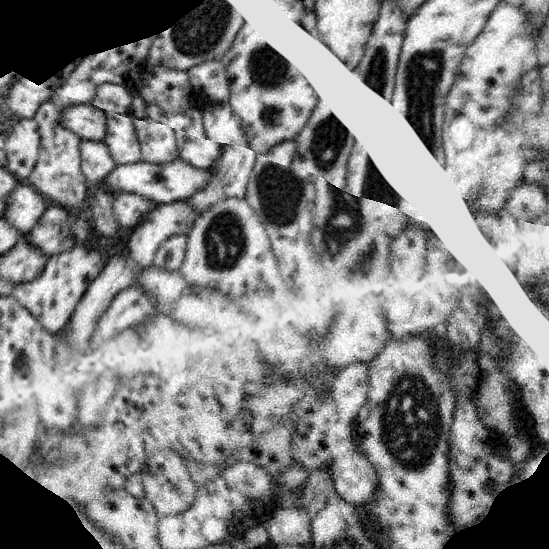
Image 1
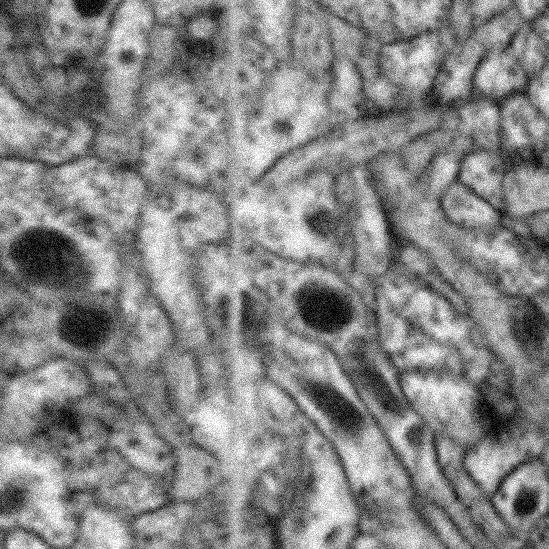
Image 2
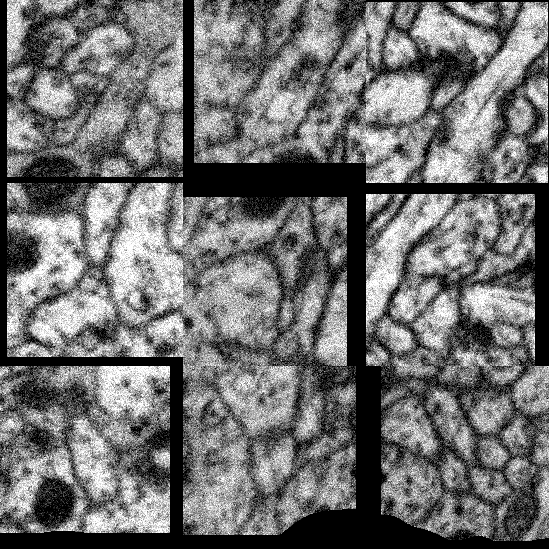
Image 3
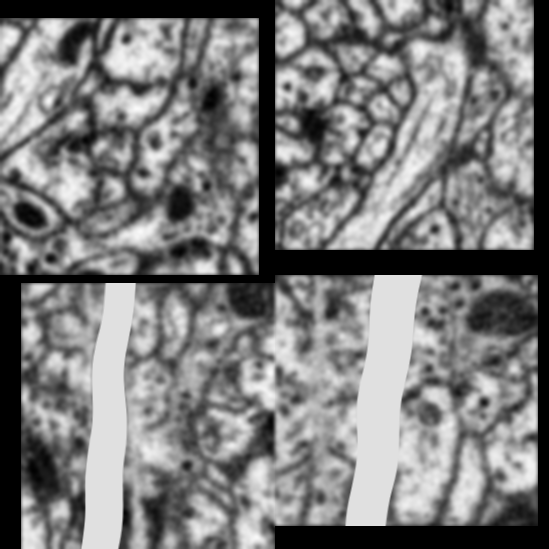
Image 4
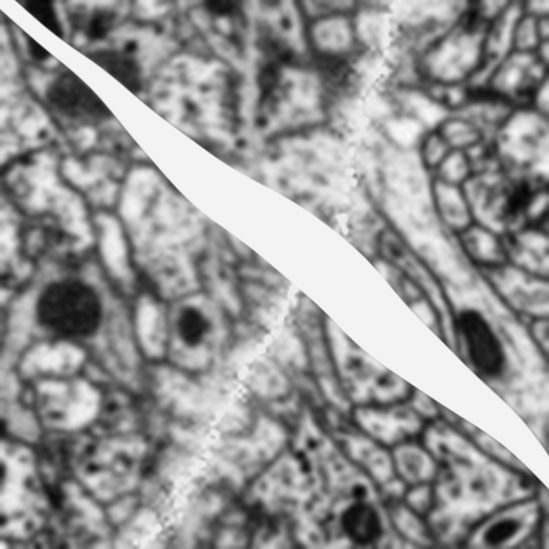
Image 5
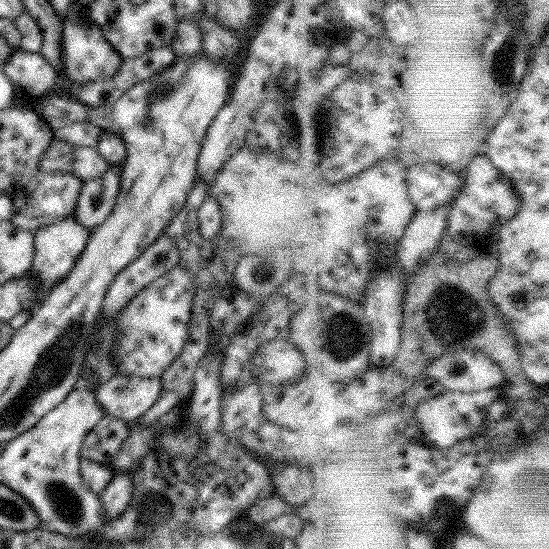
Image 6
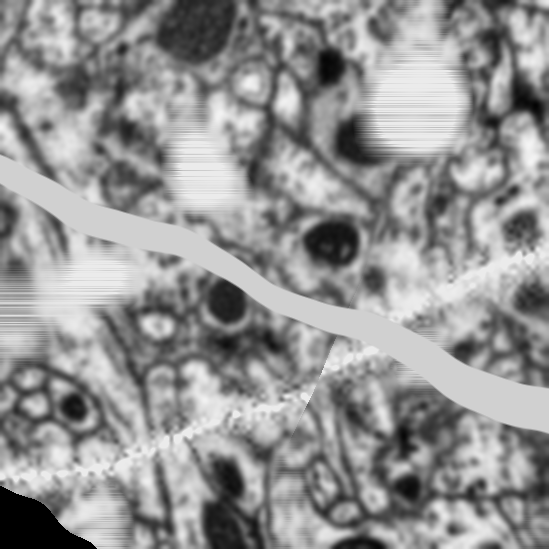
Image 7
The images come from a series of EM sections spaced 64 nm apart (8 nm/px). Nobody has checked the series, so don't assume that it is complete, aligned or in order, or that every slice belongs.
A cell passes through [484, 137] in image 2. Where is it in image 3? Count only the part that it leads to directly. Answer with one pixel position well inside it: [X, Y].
[459, 371]

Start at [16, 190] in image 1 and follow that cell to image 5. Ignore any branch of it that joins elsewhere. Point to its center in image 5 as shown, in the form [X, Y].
[519, 76]

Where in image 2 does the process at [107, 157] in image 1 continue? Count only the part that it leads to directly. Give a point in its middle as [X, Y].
[483, 173]

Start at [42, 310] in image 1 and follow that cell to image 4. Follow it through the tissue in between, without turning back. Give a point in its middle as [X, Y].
[400, 7]

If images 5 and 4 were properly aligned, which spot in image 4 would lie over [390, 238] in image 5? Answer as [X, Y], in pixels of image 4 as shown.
[439, 181]

